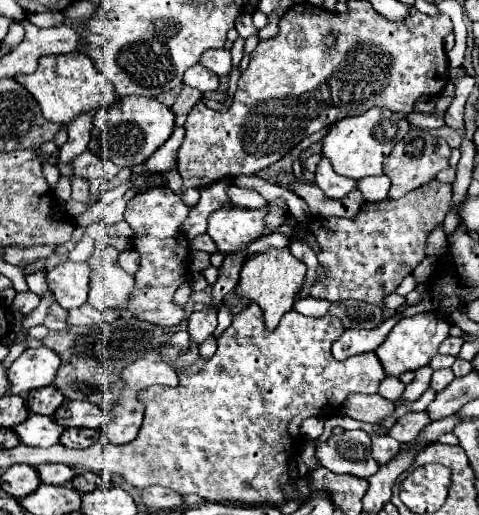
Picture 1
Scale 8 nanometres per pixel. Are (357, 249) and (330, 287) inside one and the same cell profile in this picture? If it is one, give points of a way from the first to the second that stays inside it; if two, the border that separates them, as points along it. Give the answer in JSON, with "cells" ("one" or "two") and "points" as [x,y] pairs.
{"cells":"one","points":[[340,267]]}

